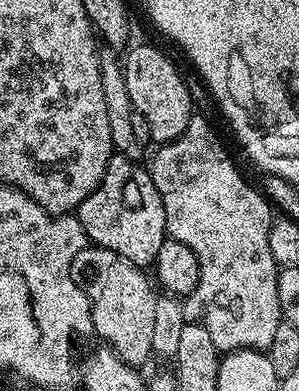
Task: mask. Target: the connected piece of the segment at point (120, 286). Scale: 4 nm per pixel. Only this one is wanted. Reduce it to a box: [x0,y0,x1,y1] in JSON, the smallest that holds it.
[70,246,160,366]

